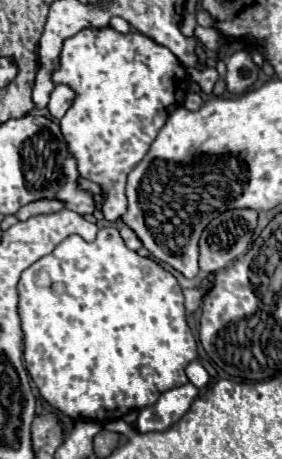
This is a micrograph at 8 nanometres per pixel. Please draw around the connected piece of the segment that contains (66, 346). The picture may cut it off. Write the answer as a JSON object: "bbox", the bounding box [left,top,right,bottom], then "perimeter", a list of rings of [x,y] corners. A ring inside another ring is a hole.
{"bbox":[19,227,197,423],"perimeter":[[[105,227],[97,233],[97,239],[87,243],[77,235],[69,235],[65,241],[61,241],[53,253],[41,257],[37,263],[33,263],[29,269],[23,271],[19,285],[19,317],[21,317],[21,329],[23,329],[23,343],[25,343],[25,367],[35,381],[35,385],[41,391],[41,397],[49,401],[59,413],[69,415],[75,421],[99,421],[105,423],[109,419],[123,417],[131,409],[143,409],[153,405],[161,393],[179,387],[187,383],[185,377],[185,365],[193,359],[197,359],[197,345],[193,339],[193,333],[185,319],[185,307],[183,307],[183,293],[177,283],[177,279],[161,269],[159,263],[147,257],[139,257],[135,251],[129,251],[119,237],[119,231],[115,227]]]}

